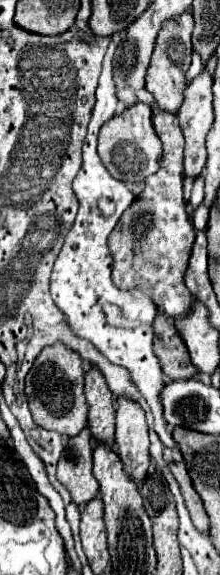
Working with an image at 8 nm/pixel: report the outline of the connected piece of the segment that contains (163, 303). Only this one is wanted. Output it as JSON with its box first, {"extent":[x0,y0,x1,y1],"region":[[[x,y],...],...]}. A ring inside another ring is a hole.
{"extent":[109,105,195,317],"region":[[[153,105],[151,119],[153,129],[163,143],[161,169],[145,179],[145,191],[141,199],[137,199],[127,209],[109,237],[109,249],[115,261],[113,283],[121,289],[141,289],[169,317],[177,317],[187,313],[191,303],[191,293],[185,287],[183,277],[195,241],[195,229],[183,201],[183,133],[177,125],[177,117],[157,105]]]}

